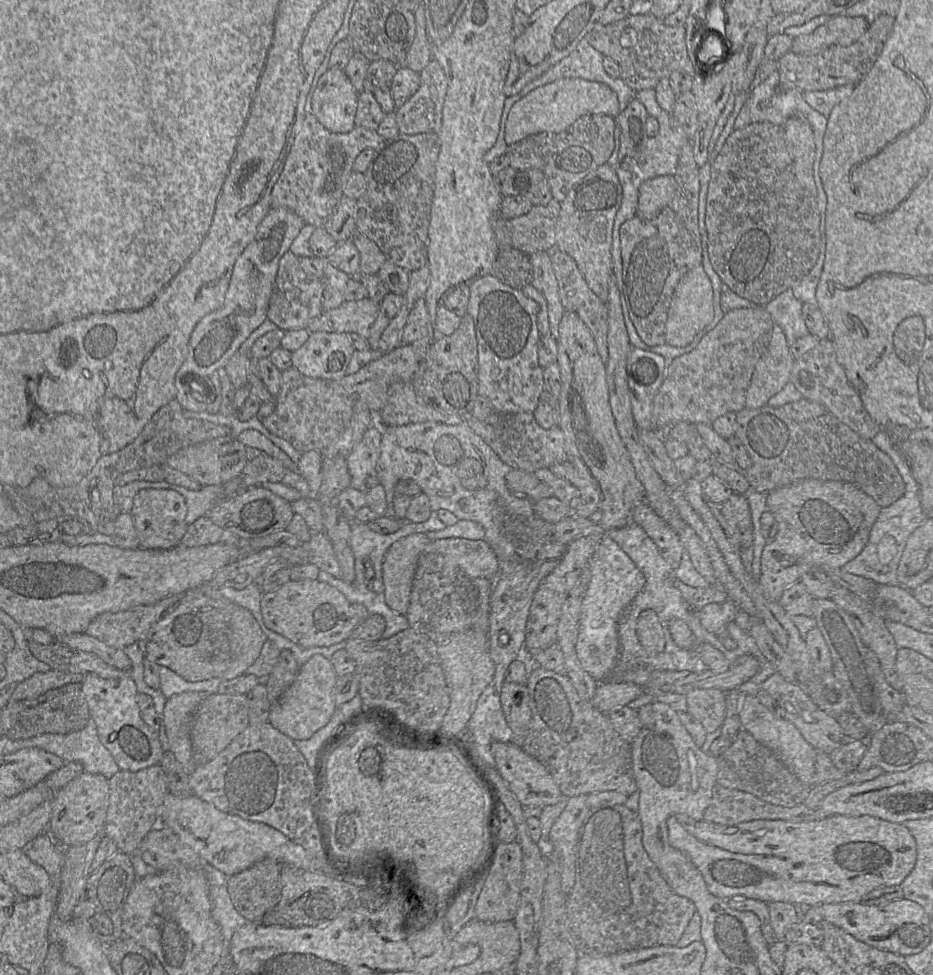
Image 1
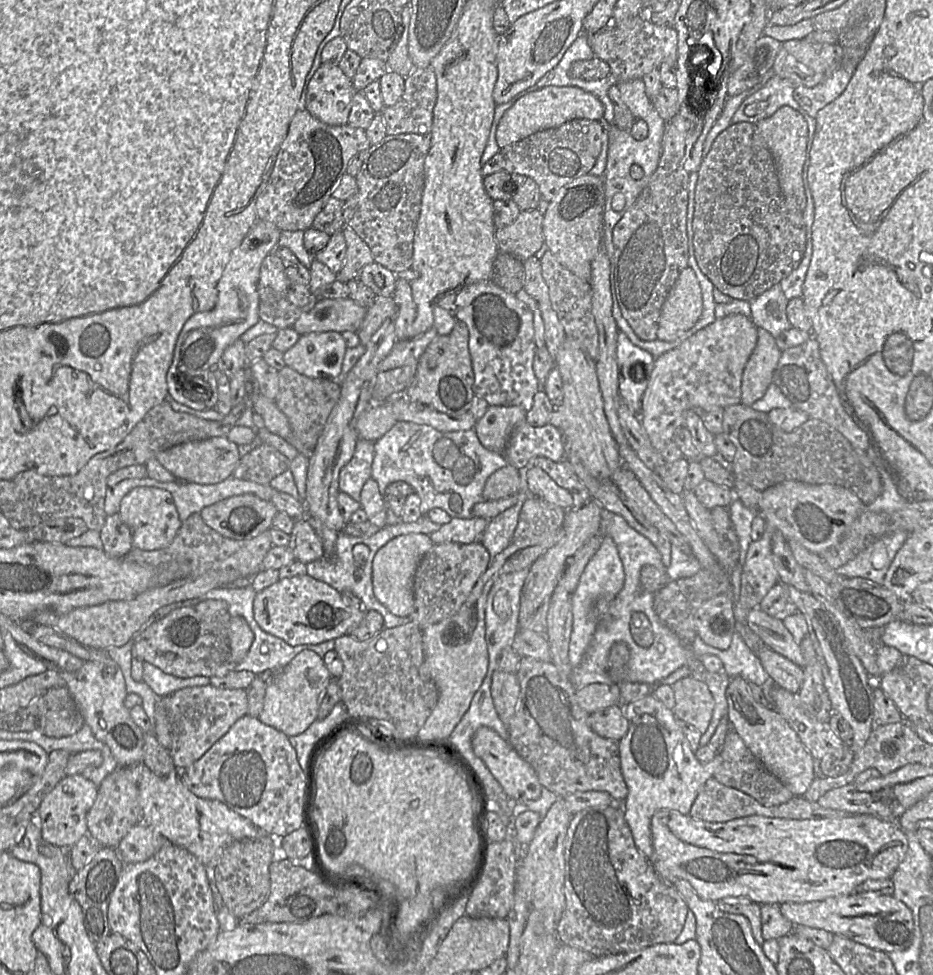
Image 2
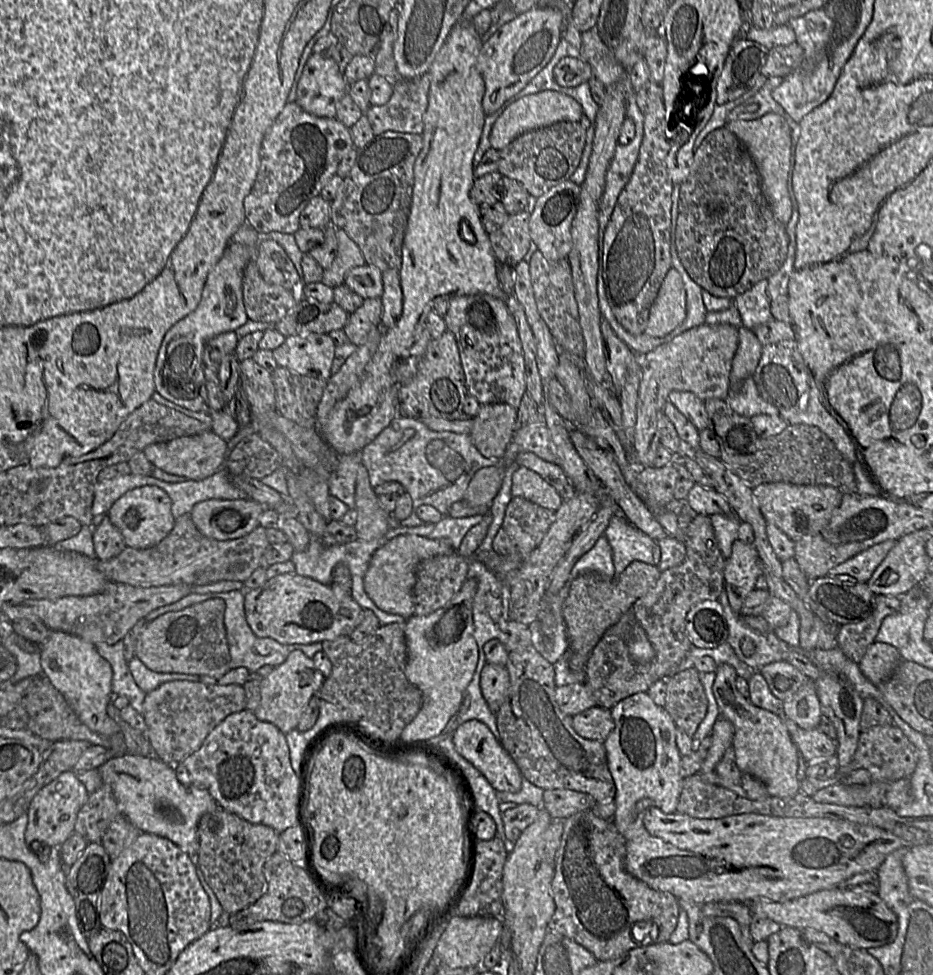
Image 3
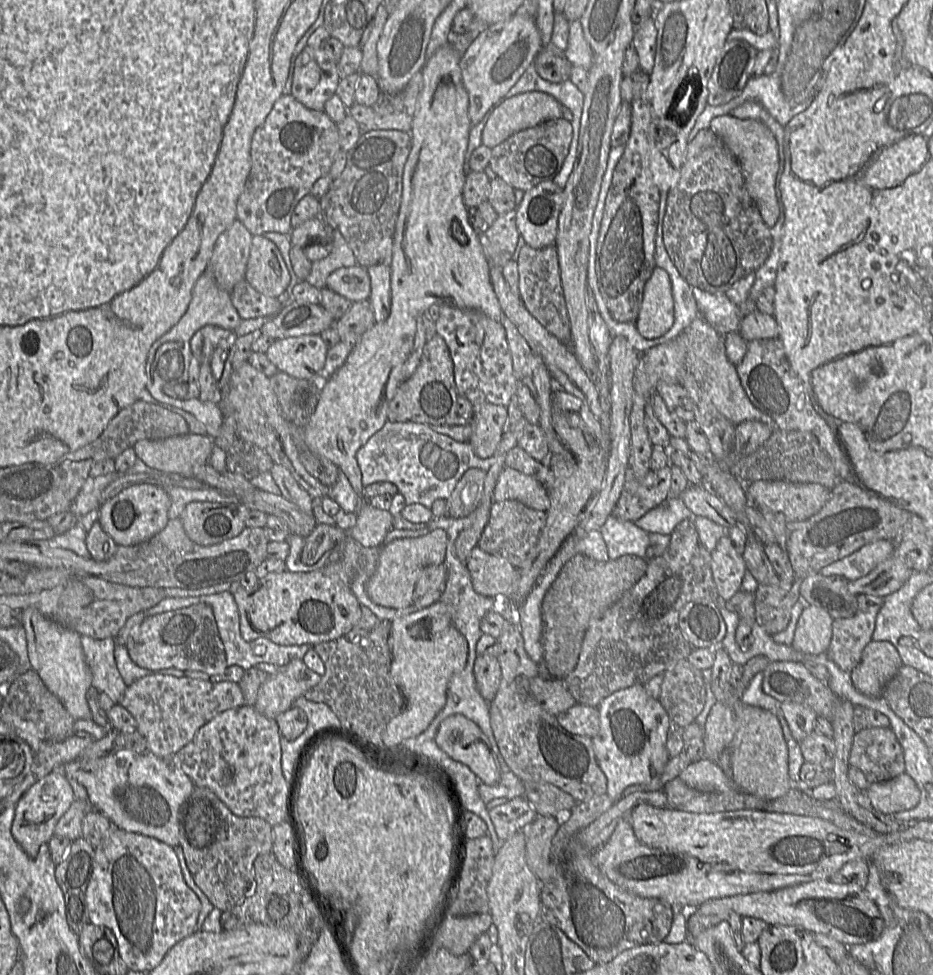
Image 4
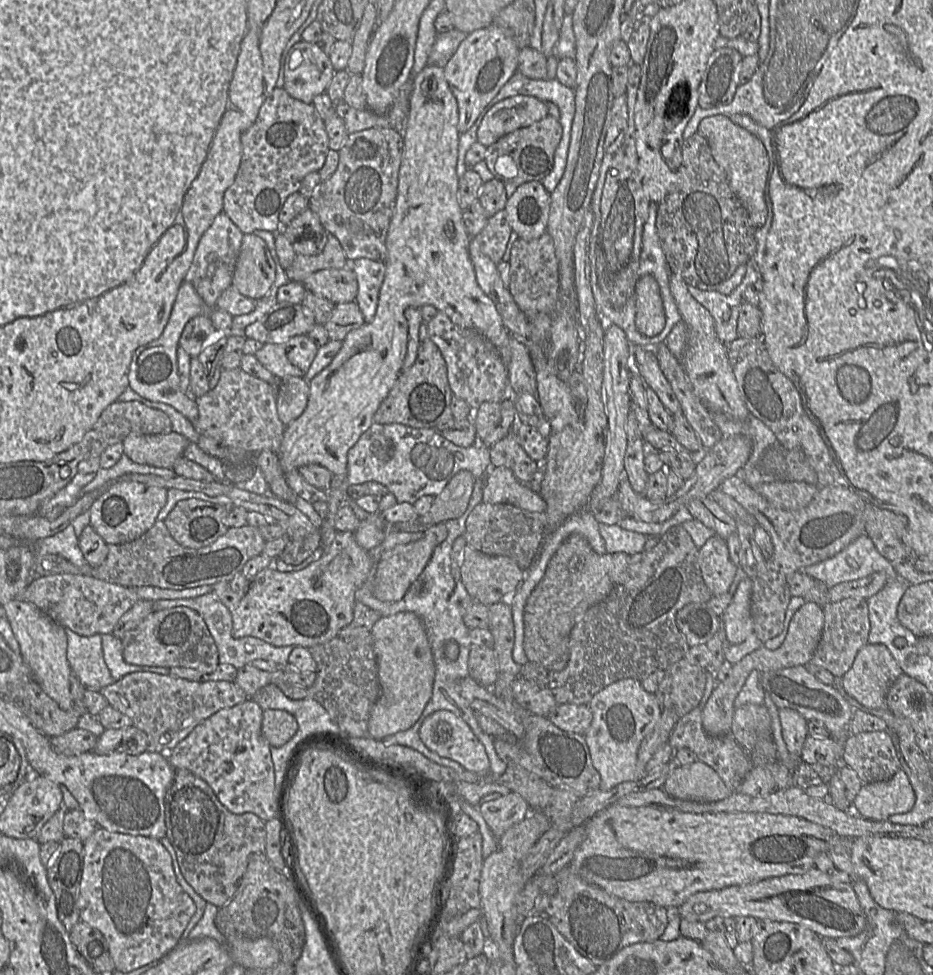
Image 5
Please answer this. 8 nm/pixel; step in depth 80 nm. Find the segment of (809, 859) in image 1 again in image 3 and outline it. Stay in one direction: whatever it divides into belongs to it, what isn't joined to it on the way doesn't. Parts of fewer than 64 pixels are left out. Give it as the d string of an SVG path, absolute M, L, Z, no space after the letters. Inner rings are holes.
M658 807L637 814L629 826L625 868L652 889L698 905L720 901L784 902L840 886L855 874L877 871L887 856L901 847L911 847L893 833L873 825L841 819L791 818L740 814L718 819L698 819L686 814L664 813Z

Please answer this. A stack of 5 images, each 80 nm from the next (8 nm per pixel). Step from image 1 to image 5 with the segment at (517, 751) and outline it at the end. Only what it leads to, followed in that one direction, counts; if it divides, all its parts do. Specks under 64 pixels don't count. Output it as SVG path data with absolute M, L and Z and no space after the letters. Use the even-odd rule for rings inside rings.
M441 710L424 718L419 729L419 737L429 750L443 758L457 762L465 770L478 775L490 773L490 763L483 744L473 733L469 725L454 713Z

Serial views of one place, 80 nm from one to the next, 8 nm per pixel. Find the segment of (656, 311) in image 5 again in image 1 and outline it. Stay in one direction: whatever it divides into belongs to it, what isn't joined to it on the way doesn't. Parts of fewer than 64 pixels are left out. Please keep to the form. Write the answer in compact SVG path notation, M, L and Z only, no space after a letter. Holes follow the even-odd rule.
M700 265L687 272L676 287L665 326L666 343L676 347L689 345L713 318L713 287L707 273Z

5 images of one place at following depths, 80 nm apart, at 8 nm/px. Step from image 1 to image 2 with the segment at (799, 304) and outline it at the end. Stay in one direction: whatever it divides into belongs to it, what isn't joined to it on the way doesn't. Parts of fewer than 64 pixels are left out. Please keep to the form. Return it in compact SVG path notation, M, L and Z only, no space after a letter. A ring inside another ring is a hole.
M775 285L750 302L750 318L759 329L778 337L793 328L786 314L788 302L779 285Z

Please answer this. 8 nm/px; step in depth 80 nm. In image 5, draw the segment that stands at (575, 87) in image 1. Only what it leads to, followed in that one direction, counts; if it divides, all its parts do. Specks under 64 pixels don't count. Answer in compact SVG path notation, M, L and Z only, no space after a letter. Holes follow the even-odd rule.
M534 96L506 98L495 104L483 117L477 130L477 142L488 147L505 135L547 116L547 104Z

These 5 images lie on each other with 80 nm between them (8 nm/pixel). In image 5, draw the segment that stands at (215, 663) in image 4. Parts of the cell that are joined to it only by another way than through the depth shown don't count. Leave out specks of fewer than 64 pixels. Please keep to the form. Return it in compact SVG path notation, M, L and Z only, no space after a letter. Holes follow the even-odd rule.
M179 606L153 611L121 639L124 660L133 665L184 667L212 673L219 662L217 646L204 619L195 610Z

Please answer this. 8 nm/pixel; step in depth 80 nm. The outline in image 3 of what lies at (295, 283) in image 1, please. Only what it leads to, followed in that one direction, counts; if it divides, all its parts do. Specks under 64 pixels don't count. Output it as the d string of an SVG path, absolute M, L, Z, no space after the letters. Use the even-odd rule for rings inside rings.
M254 261L245 269L242 287L246 314L254 322L274 326L298 302L291 290L266 282Z

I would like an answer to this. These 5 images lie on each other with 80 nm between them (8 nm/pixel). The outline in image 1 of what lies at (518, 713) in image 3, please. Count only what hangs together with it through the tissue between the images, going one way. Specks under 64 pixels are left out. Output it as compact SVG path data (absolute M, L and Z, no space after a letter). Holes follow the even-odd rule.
M533 663L525 686L531 720L521 749L545 766L565 798L604 791L615 791L629 797L637 792L631 742L616 733L606 714L581 698L565 674Z

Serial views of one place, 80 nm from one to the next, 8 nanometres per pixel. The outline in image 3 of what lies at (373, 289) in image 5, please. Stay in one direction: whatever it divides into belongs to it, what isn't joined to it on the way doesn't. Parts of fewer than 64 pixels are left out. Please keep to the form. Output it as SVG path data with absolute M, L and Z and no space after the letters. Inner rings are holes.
M397 270L382 272L383 293L380 297L383 307L382 327L392 328L400 318L403 310L403 293Z

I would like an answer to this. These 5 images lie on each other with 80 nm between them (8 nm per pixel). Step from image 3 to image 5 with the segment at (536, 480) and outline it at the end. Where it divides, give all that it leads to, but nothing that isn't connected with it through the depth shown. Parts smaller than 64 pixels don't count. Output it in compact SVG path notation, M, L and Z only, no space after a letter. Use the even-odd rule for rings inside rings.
M491 466L487 471L482 503L507 503L531 512L543 512L547 508L539 492L520 482L513 471L504 466Z

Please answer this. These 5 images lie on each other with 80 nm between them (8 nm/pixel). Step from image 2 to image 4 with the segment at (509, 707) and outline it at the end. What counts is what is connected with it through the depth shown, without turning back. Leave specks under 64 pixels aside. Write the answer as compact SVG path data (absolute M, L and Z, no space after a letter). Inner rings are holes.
M478 654L473 673L479 693L490 703L495 698L501 681L502 672L498 658L488 654Z

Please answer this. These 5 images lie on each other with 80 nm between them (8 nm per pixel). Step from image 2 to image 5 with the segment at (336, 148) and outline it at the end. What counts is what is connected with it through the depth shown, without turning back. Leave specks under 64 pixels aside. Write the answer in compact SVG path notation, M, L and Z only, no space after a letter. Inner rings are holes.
M275 87L262 104L256 121L242 133L242 158L233 183L223 197L223 212L245 234L257 230L280 231L279 214L287 198L299 192L301 182L310 172L318 172L324 165L329 148L329 138L324 119L312 104L291 97L284 88Z

